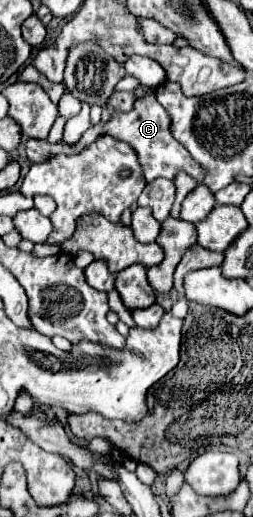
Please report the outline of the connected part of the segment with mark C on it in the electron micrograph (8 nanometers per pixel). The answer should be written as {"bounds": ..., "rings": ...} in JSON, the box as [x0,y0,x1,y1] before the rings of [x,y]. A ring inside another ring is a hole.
{"bounds":[104,94,204,182],"rings":[[[154,94],[144,98],[144,102],[136,102],[130,112],[112,114],[110,122],[104,126],[104,134],[116,136],[118,140],[124,140],[124,142],[132,144],[132,148],[136,150],[138,160],[142,164],[144,178],[148,182],[154,180],[154,178],[160,178],[160,176],[168,178],[168,180],[174,180],[176,170],[188,172],[198,182],[202,182],[202,178],[204,178],[204,170],[200,170],[200,166],[196,166],[196,162],[192,162],[192,158],[186,152],[186,148],[178,140],[172,138],[168,113],[164,112],[164,108],[156,102]]]}

